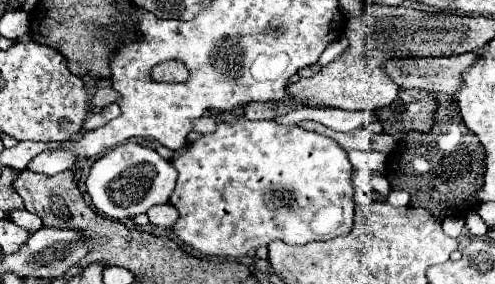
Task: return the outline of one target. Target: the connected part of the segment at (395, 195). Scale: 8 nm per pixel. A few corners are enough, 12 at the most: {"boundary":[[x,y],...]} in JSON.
{"boundary":[[391,190],[387,202],[391,206],[407,206],[411,194]]}

